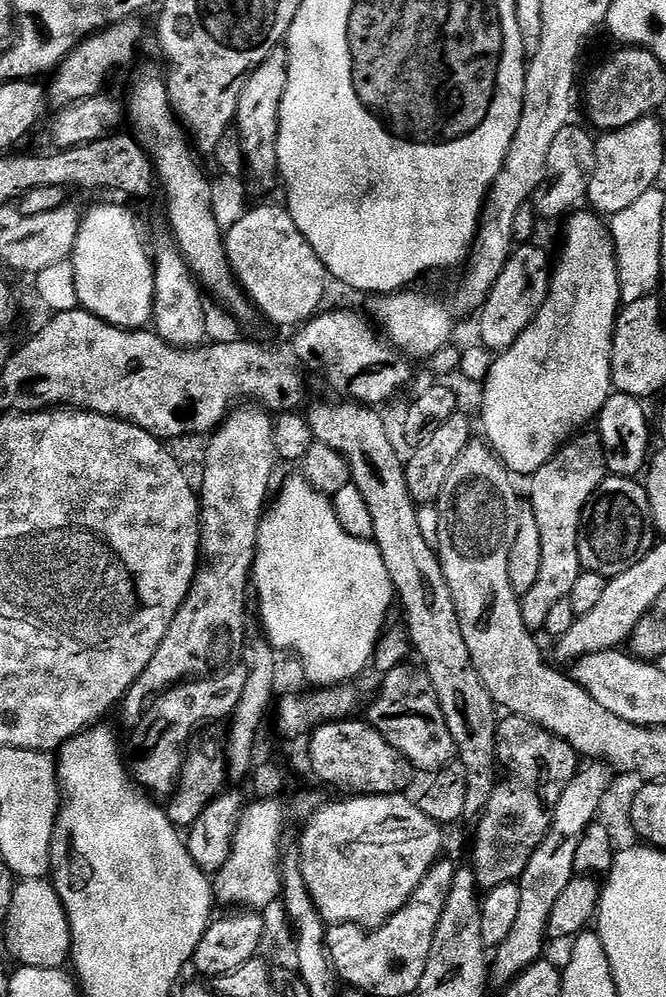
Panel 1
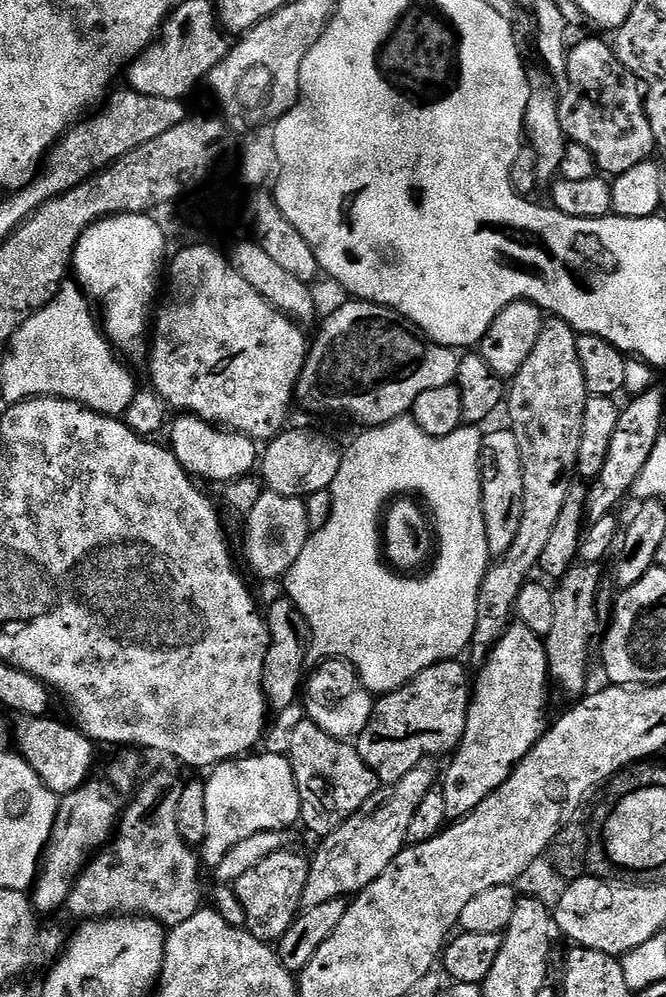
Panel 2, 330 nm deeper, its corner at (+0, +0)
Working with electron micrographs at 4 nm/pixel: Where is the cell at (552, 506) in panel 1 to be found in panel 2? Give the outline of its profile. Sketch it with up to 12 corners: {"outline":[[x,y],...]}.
{"outline":[[509,624],[470,688],[442,798],[482,806],[550,727],[541,637]]}

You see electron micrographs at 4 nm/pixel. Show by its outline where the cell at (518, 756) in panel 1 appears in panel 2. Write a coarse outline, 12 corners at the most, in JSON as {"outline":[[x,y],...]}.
{"outline":[[573,563],[552,588],[548,674],[585,695],[601,565]]}

